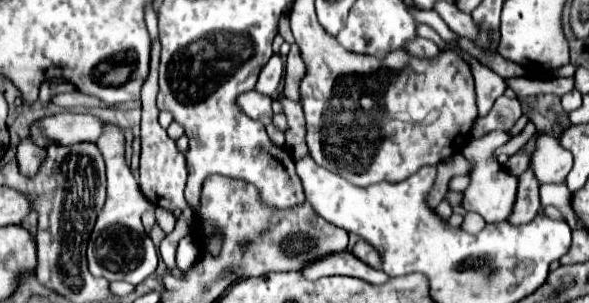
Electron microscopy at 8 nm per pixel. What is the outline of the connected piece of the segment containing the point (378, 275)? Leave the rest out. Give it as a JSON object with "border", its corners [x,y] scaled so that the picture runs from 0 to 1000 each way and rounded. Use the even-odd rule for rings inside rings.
{"border":[[[581,828],[570,842],[557,842],[540,868],[530,868],[513,894],[523,921],[540,921],[553,908],[591,908],[591,914],[608,914],[615,927],[625,927],[632,941],[645,941],[662,927],[662,914],[649,888],[635,888],[611,855],[604,855],[598,835]]]}

